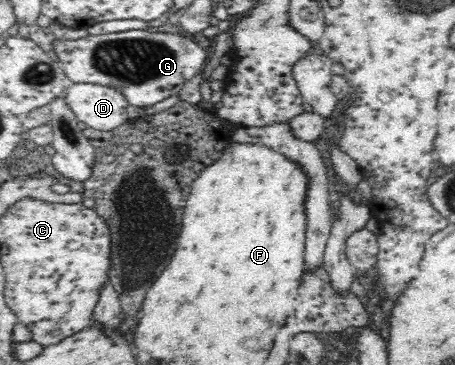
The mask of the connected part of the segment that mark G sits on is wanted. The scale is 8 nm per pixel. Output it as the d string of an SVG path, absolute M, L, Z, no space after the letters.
M171 28L87 34L74 40L49 38L47 46L54 49L71 81L114 87L122 91L129 104L139 108L149 108L166 97L178 96L183 83L202 72L208 61L206 48L187 36L175 34Z

